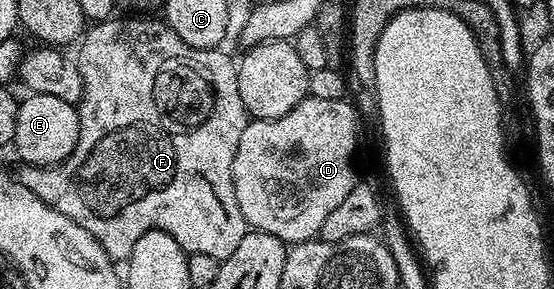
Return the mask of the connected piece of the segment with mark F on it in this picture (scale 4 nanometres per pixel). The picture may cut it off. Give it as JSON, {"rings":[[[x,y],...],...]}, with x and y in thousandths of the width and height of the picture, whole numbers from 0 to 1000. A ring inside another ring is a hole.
{"rings":[[[202,59],[184,73],[171,73],[155,97],[146,145],[141,152],[143,190],[139,215],[146,280],[150,284],[150,339],[139,360],[143,391],[143,484],[128,540],[114,564],[101,564],[96,578],[36,574],[31,616],[45,654],[67,668],[74,696],[103,723],[117,751],[139,765],[153,806],[161,806],[190,862],[190,875],[204,903],[226,903],[240,875],[240,848],[262,806],[271,799],[296,799],[327,848],[327,862],[339,875],[370,875],[377,889],[397,903],[410,896],[421,862],[428,862],[435,820],[442,820],[449,796],[442,751],[435,737],[435,709],[428,709],[428,668],[421,654],[421,543],[428,529],[428,488],[435,488],[435,460],[442,460],[442,433],[449,401],[442,363],[435,349],[431,318],[431,249],[426,208],[415,204],[403,170],[348,170],[312,114],[292,62],[282,59],[229,59],[213,66]]]}

